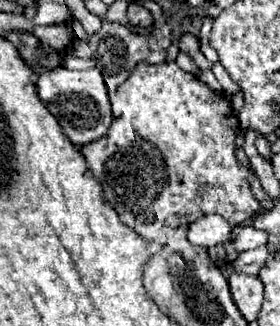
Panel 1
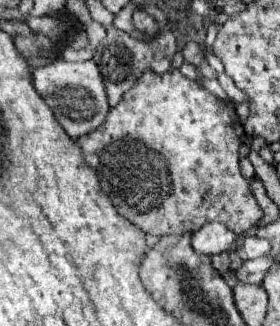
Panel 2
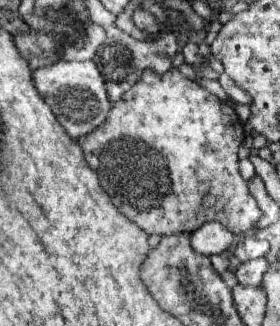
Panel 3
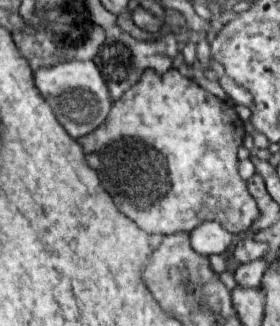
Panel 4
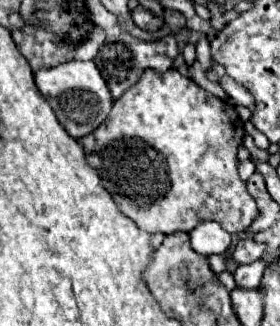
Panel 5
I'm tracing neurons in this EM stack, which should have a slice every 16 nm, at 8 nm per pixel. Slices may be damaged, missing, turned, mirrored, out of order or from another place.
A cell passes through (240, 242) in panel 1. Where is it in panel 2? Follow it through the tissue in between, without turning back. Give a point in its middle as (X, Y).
(249, 247)

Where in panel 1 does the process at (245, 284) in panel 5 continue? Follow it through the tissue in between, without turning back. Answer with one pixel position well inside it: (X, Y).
(249, 264)

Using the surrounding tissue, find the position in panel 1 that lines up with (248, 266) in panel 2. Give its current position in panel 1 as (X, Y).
(243, 258)

